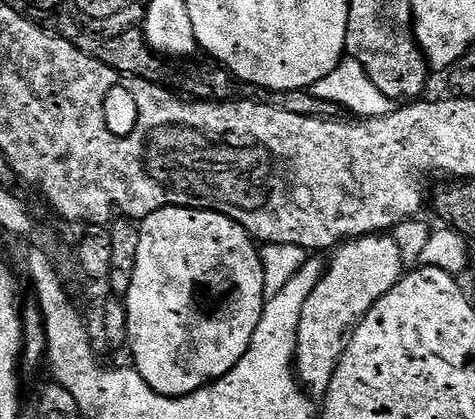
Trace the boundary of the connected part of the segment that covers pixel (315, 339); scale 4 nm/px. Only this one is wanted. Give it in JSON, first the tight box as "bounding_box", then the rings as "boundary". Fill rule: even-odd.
{"bounding_box":[295,234,407,398],"boundary":[[[389,234],[359,236],[340,245],[332,256],[333,261],[328,261],[325,275],[319,286],[311,290],[311,298],[307,298],[299,318],[295,371],[306,393],[313,398],[325,397],[355,330],[371,306],[400,282],[407,268],[396,239]]]}

